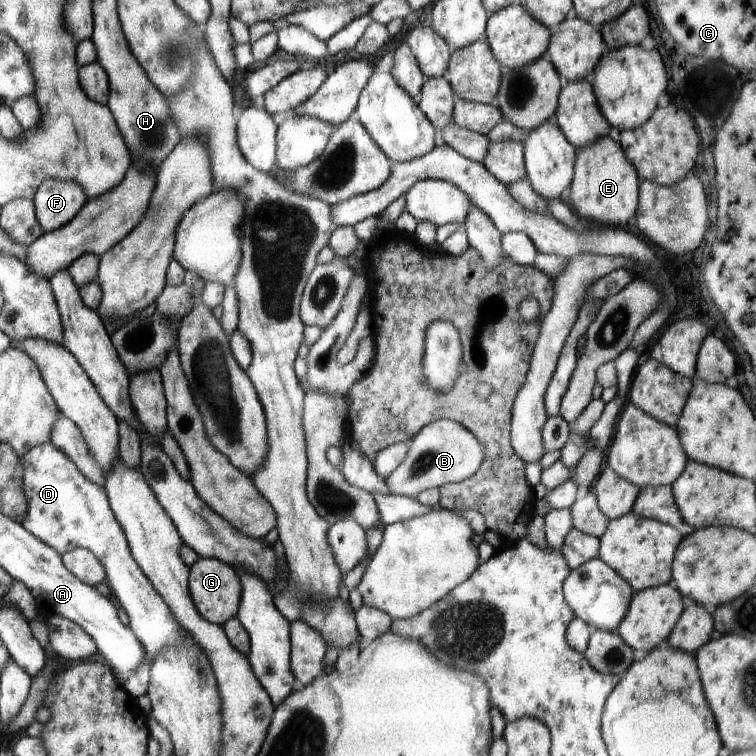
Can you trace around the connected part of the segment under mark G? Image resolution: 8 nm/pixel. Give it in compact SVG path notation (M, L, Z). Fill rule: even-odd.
M199 557L189 567L189 589L198 614L206 622L222 626L225 622L237 616L238 609L240 608L242 586L237 570L233 566L215 558Z

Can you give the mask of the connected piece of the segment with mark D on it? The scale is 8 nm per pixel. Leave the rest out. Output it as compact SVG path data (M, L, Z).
M51 442L31 448L24 456L20 456L19 462L22 466L22 486L28 498L26 518L21 524L32 536L51 545L60 555L72 549L85 548L103 563L107 570L106 582L126 612L128 628L135 632L138 642L144 646L144 662L123 685L134 698L146 695L150 684L150 668L156 656L160 656L160 652L168 652L170 648L180 650L188 644L197 644L194 636L176 620L166 602L136 564L130 542L112 512L105 488L88 480L75 461Z

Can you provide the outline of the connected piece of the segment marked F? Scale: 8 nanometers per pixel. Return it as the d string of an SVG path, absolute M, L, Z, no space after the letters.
M44 180L33 196L36 216L44 233L66 226L89 201L87 190L72 180Z

